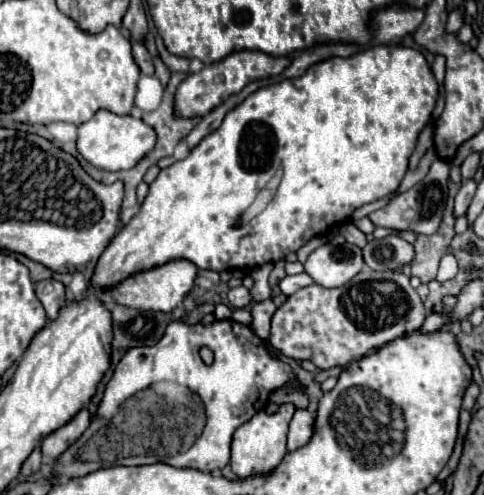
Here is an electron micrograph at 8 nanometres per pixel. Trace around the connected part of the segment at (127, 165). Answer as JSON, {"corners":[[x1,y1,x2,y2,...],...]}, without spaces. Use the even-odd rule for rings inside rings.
{"corners":[[96,111,96,115,78,127,76,149,78,153,104,171,122,171,132,169,146,153,152,151,156,143,156,133,142,119,134,119,132,115,114,115,110,111]]}

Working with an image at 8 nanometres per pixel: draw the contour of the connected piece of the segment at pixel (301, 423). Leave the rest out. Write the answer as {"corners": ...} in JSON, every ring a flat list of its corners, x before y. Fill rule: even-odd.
{"corners":[[298,409,294,413,294,419,290,421,290,431,288,431,288,451,296,451,300,447,304,447,314,435,314,417,304,411]]}

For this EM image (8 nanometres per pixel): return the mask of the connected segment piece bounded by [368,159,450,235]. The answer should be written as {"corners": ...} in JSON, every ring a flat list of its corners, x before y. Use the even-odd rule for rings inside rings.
{"corners":[[436,159,428,171,428,175,418,181,412,189,408,189,406,193,400,193,398,197,394,197,386,207,370,213,370,221,376,227,388,227,388,229,398,229,398,231,414,231,418,235,434,235,440,229,442,223,442,213,446,207,446,199,448,199,448,171,450,167,442,161]]}

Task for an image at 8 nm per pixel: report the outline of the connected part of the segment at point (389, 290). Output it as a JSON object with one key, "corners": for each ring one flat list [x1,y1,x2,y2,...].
{"corners":[[360,271,350,283,342,287,326,289,314,283,290,295,272,317,270,345,286,357,292,357,296,361,310,359,318,369,330,369,344,365,350,359,358,359,376,347,384,347,406,333,418,331,424,319,426,309,420,295,410,285,410,277,396,271]]}

